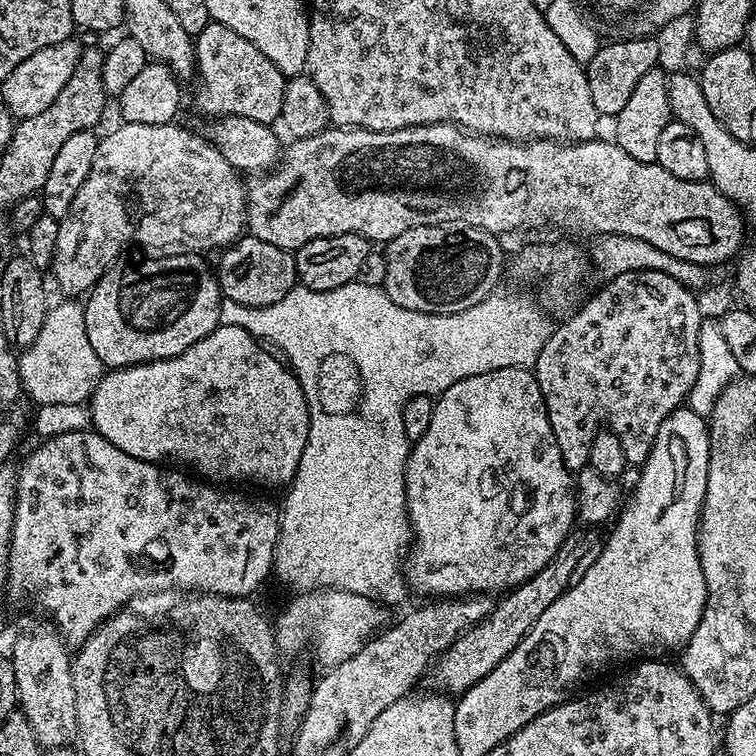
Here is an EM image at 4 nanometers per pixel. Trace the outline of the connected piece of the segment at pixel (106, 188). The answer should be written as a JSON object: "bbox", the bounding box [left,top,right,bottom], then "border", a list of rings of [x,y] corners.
{"bbox":[50,122,248,298],"border":[[[124,122],[121,125],[121,128],[114,129],[105,140],[103,137],[97,143],[96,153],[94,154],[94,166],[90,166],[90,174],[86,174],[86,182],[82,182],[82,190],[78,190],[78,194],[74,194],[74,202],[70,206],[68,215],[60,221],[58,242],[54,246],[54,254],[52,255],[52,263],[50,265],[50,276],[52,272],[57,286],[65,292],[63,295],[68,298],[80,298],[91,292],[93,286],[100,281],[101,274],[121,259],[120,251],[127,244],[141,244],[144,248],[188,248],[184,250],[192,254],[208,254],[211,248],[223,250],[228,245],[236,243],[246,232],[248,194],[245,181],[240,181],[242,179],[241,173],[230,162],[226,162],[226,158],[222,156],[211,141],[207,140],[205,136],[200,135],[199,131],[192,129],[191,132],[190,129],[183,128],[180,122],[173,122],[171,124],[130,124]]]}

